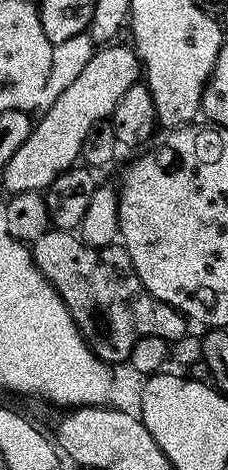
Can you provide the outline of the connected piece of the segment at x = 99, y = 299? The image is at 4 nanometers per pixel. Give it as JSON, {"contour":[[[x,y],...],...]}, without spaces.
{"contour":[[[51,230],[32,245],[32,255],[34,265],[62,295],[91,352],[106,364],[125,365],[136,350],[136,342],[144,338],[177,342],[188,335],[186,317],[160,302],[140,282],[125,247],[92,248],[77,235]]]}

